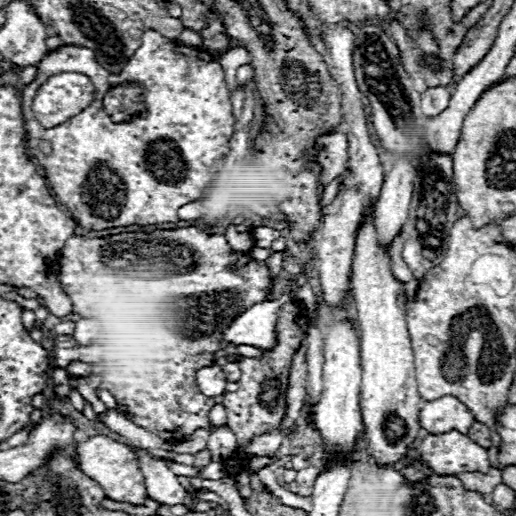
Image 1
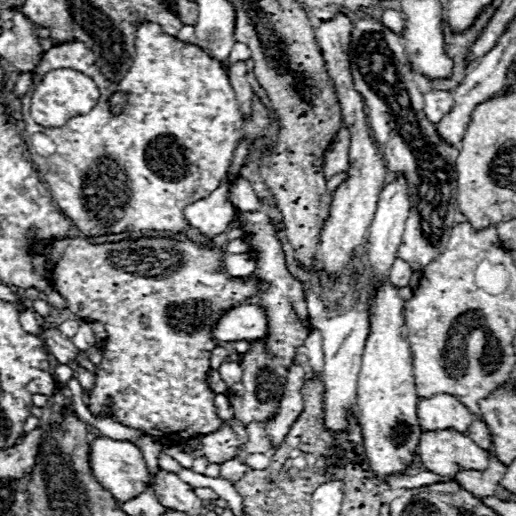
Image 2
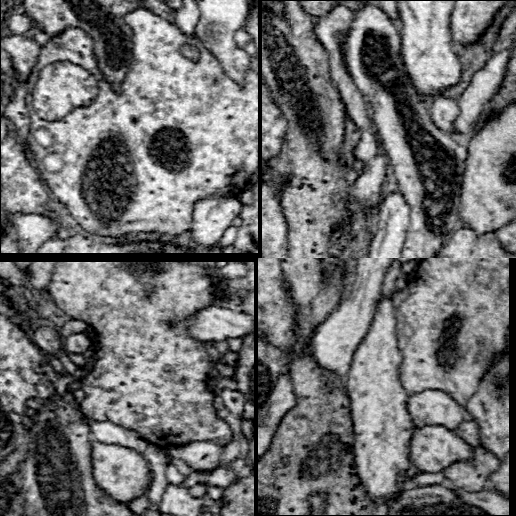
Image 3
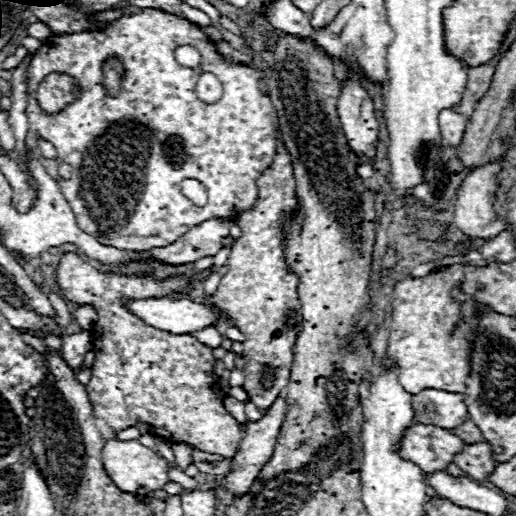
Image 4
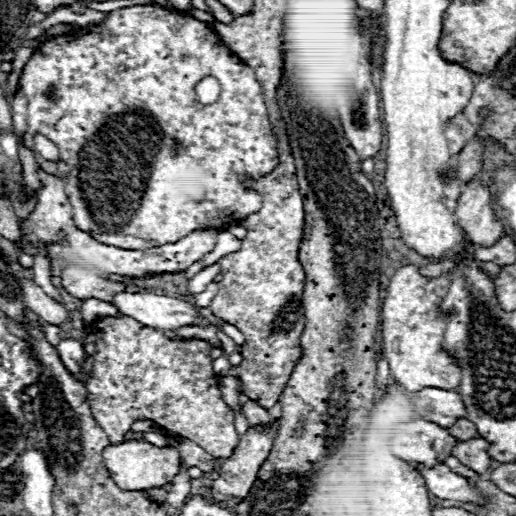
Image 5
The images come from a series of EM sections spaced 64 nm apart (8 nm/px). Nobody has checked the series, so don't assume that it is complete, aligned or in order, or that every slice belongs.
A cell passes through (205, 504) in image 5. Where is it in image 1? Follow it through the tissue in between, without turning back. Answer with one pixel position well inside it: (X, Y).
(162, 484)

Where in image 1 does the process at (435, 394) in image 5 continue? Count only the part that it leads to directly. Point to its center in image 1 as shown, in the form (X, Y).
(448, 414)

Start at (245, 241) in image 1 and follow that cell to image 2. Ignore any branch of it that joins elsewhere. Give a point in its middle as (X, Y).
(235, 247)

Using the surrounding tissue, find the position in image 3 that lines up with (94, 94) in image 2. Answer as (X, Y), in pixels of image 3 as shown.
(95, 88)

